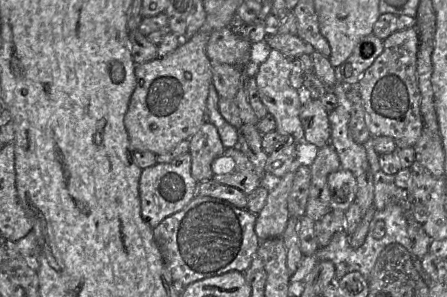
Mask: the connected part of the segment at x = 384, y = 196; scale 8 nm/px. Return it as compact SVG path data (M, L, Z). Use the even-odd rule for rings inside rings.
M372 137L363 144L374 179L374 207L384 209L388 204L403 204L407 207L406 191L395 185L395 177L386 174L379 165L379 154L375 151Z

